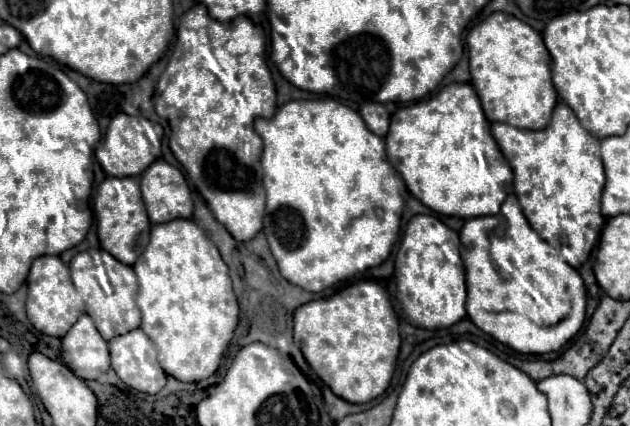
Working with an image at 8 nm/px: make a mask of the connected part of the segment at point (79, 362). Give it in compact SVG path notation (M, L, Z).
M83 314L61 340L61 360L83 380L97 380L109 370L109 348L91 316Z

